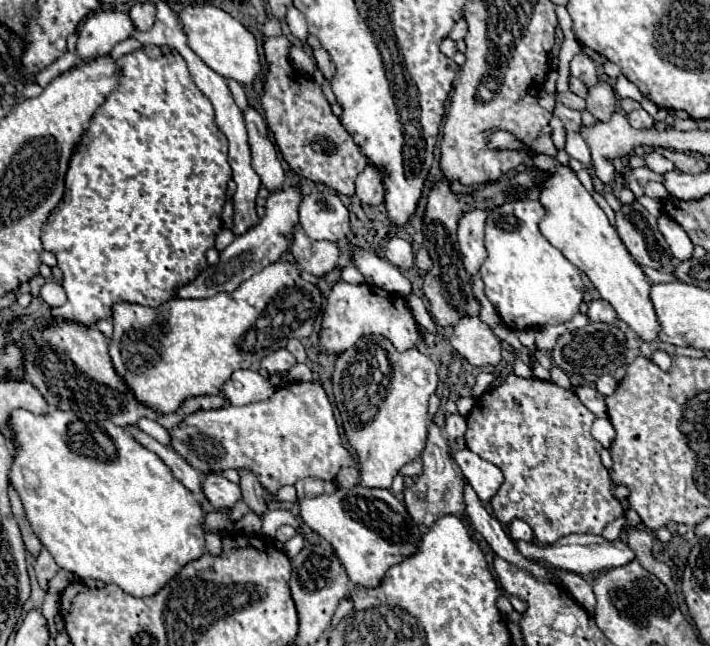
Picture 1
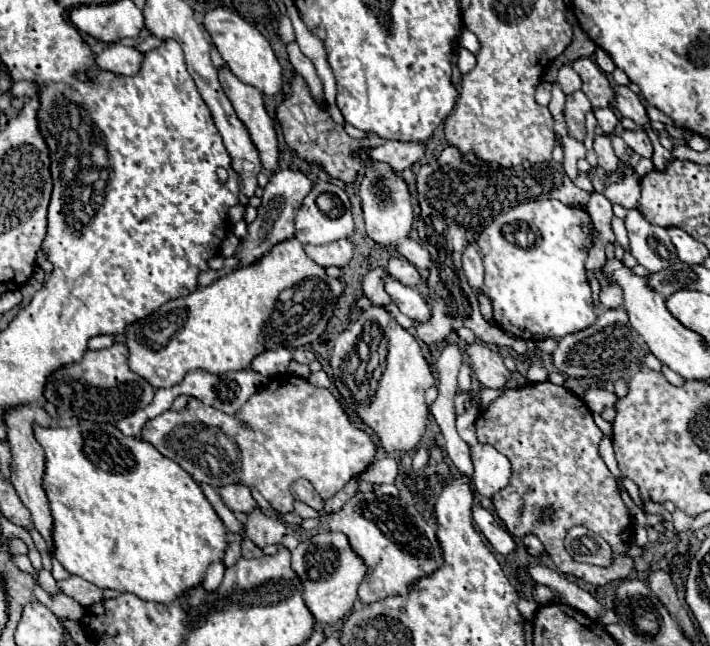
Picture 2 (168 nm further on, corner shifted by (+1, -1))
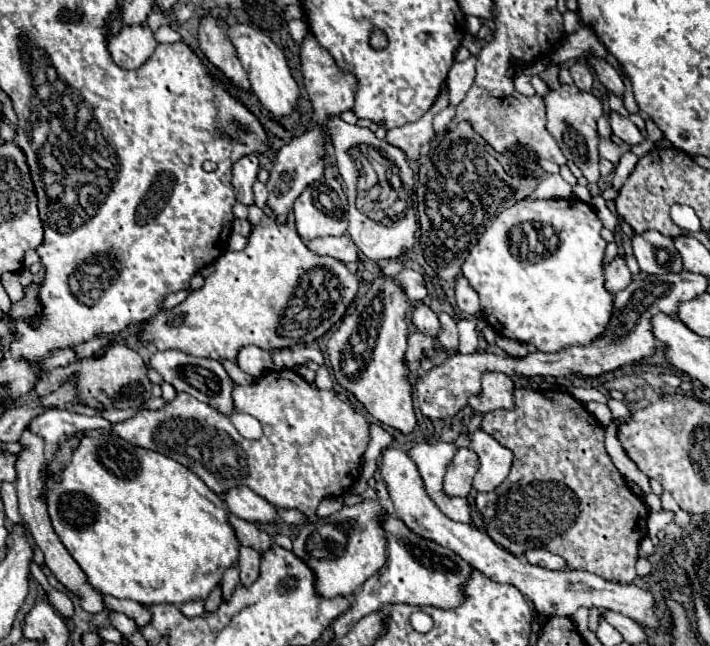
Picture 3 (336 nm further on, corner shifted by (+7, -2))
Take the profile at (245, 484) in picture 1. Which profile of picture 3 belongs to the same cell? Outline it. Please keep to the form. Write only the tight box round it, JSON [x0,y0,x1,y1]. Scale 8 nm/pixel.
[240,547,260,585]

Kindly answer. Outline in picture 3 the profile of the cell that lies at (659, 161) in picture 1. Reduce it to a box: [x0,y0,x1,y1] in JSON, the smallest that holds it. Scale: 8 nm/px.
[608,113,644,145]

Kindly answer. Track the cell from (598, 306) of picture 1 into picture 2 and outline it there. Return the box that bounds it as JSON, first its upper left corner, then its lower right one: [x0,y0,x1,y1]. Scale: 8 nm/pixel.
[600,282,624,308]

